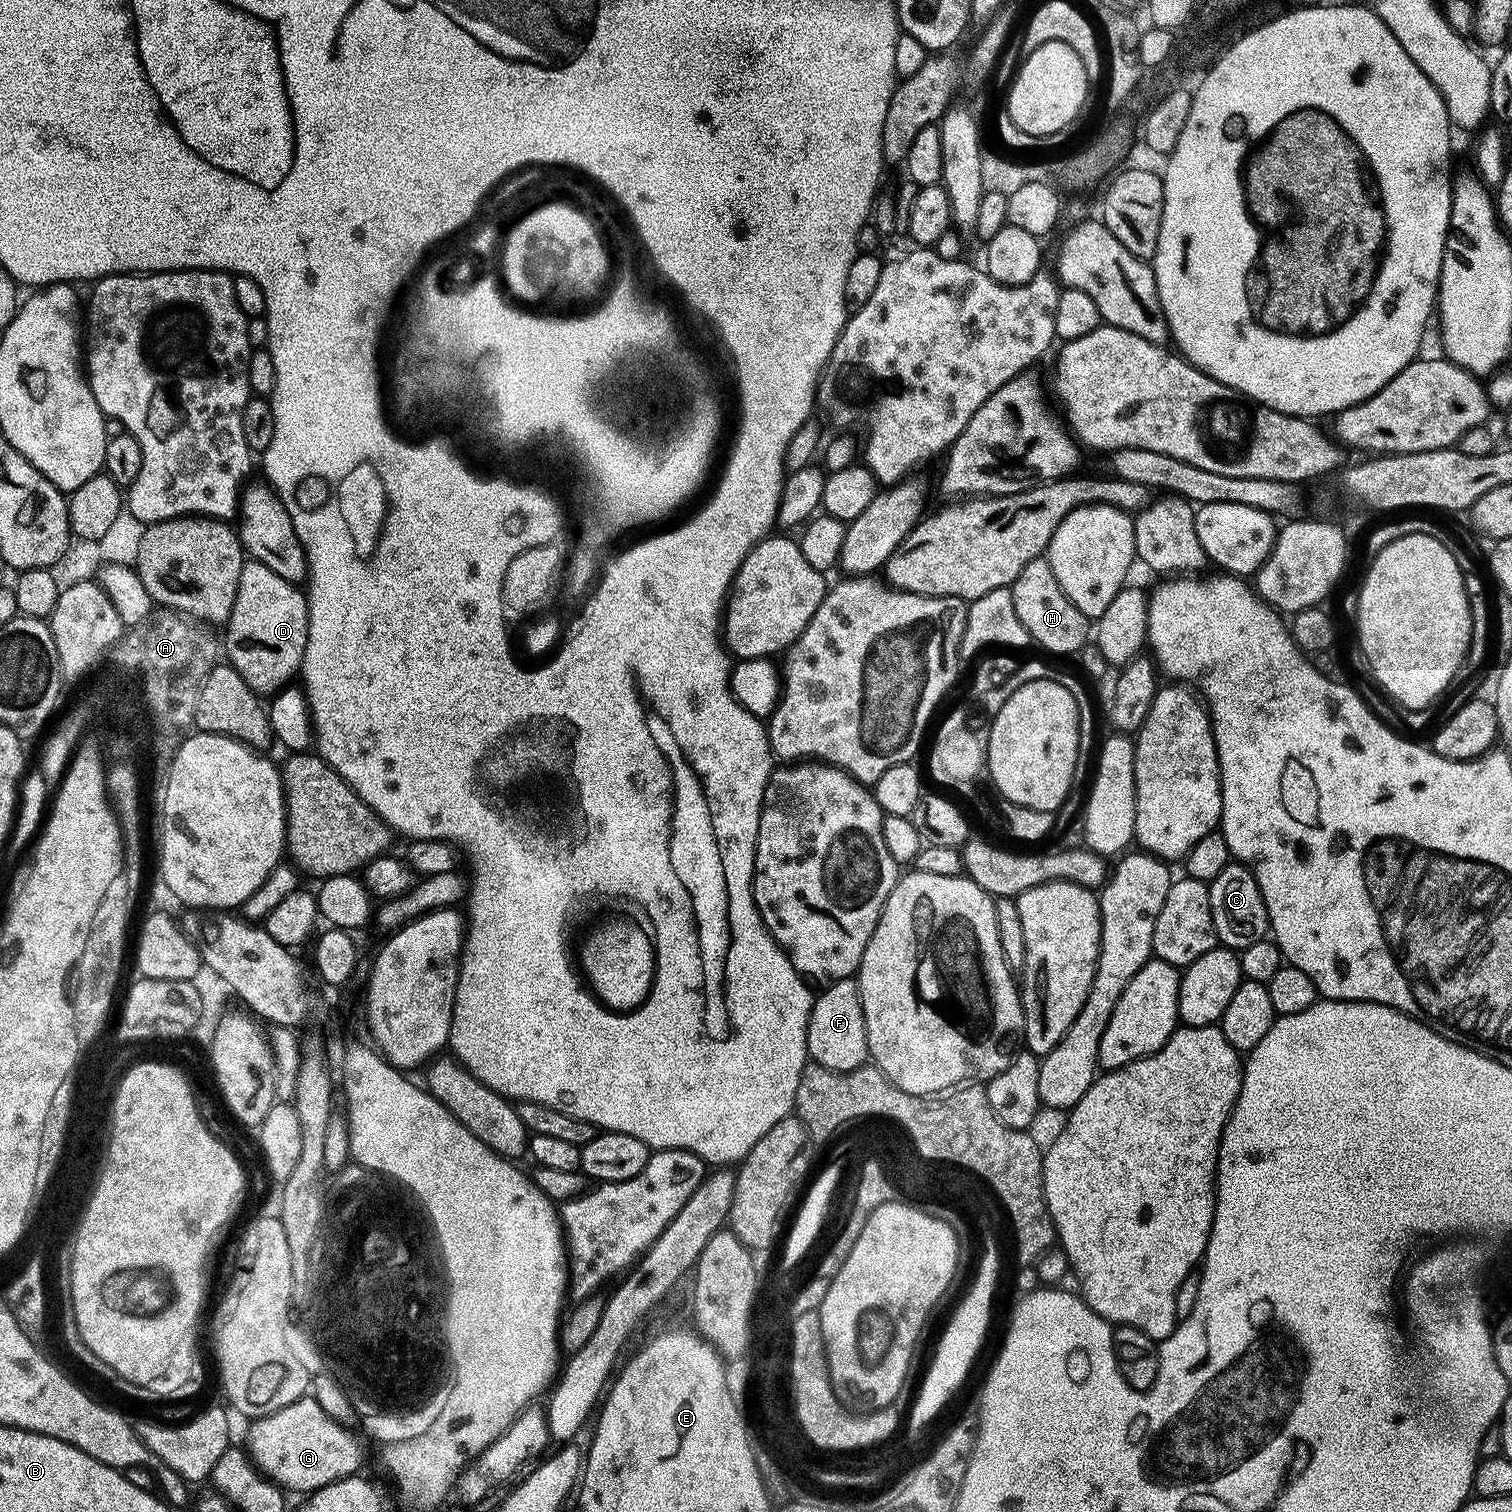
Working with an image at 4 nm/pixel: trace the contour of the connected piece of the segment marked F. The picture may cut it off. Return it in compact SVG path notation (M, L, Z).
M855 979L837 980L824 993L819 993L812 1006L812 1019L808 1021L808 1055L815 1063L827 1065L833 1070L855 1070L865 1063L868 1056L866 1018L862 1010L860 986Z

